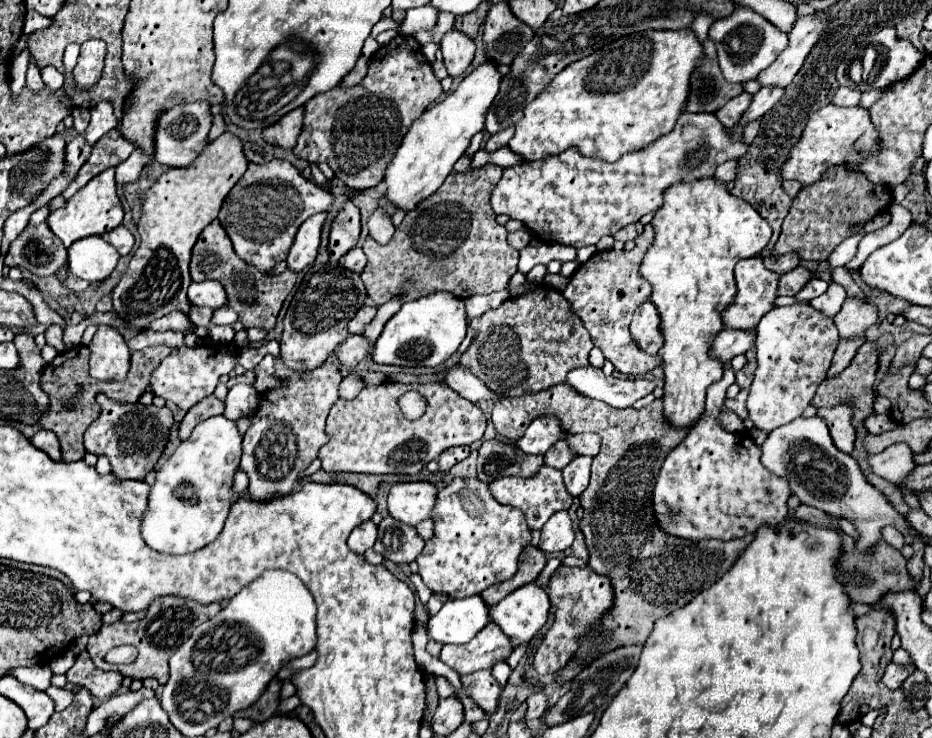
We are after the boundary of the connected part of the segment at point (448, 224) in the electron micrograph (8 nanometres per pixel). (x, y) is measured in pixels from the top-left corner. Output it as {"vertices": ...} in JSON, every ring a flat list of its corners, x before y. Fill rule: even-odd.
{"vertices":[[492,164,468,170,464,174,450,172,448,180,428,200,424,200,424,204,418,204,404,216,400,228,386,246,380,246,376,244,376,240,366,238,362,250,368,256,368,264,360,278,366,286,366,294,376,302,376,306,386,304,394,296,400,296,400,302,410,302,438,290,446,290,464,300,474,294,490,294,508,286,510,278,516,274,518,250,514,250,506,242,508,232,496,222,496,214,490,208,490,194,500,176,502,170]]}

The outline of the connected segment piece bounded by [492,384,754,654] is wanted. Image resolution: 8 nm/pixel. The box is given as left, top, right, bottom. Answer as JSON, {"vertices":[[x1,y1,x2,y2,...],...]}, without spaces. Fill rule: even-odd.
{"vertices":[[558,384,556,388,548,388,548,392,532,396,500,396,494,402,492,424,500,438,514,442,540,416,556,416,568,434,596,432,602,438,602,448,592,462,590,486,580,496,584,508,580,530,590,550,588,566,598,574,610,576,614,584,614,608,602,620,606,644,598,646,598,654,618,646,644,644,658,618,686,606,696,594,718,582,754,536,728,542,712,538,692,542,672,536,658,526,652,510,652,490,658,472,666,454,690,432,688,426,676,428,666,420,660,398,642,410,616,410,578,394,570,384]]}

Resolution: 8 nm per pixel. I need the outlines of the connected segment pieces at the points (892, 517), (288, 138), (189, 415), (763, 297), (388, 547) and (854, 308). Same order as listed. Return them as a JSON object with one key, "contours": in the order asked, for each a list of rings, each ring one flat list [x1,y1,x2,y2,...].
{"contours":[[[800,416,790,424,772,430,766,442,762,444,762,464,772,474,786,478,792,492,800,498,802,504,854,522,860,532,860,540,856,546,872,548,878,540,882,540,880,530,888,524,900,530,900,534,904,536,904,544,912,544,912,534,908,530,906,520,886,502,886,498,874,486,866,482,856,460,850,454,840,452,832,444,828,428,818,416]],[[296,108,288,116,280,118,276,124,264,128,262,138,272,146,292,148,300,134,300,124,302,124,302,108]],[[208,396,204,400,200,400,198,404,192,406,192,410,186,412,184,420,178,426,178,438,180,440,188,440,190,432,194,430,194,426,206,418,212,416,220,416,224,412,224,402,220,402,216,396]],[[760,256,740,260,736,264,736,268,734,268,734,276,736,276,736,284,738,284,738,294,736,294,736,302,722,312,724,326,740,328,740,330,756,328,760,318,774,306,774,300,778,296,778,280,780,280,780,276,766,270]],[[386,516,378,526,378,540,374,544,374,550,380,552,386,560,392,560,396,564,410,564,416,560,422,548,424,540,412,526,400,524,398,520,392,520,392,516]],[[846,298,842,310,834,318,834,322,836,322,842,338,864,336,866,330,876,320,878,320,876,306,868,304,866,300,856,300,856,298]]]}

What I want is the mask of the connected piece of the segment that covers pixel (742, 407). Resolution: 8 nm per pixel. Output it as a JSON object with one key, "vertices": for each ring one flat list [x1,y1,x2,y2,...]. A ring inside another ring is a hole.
{"vertices":[[740,390,736,398,726,400,726,406,738,414,738,418,748,418,748,410,746,410,746,398,748,398,748,390]]}

